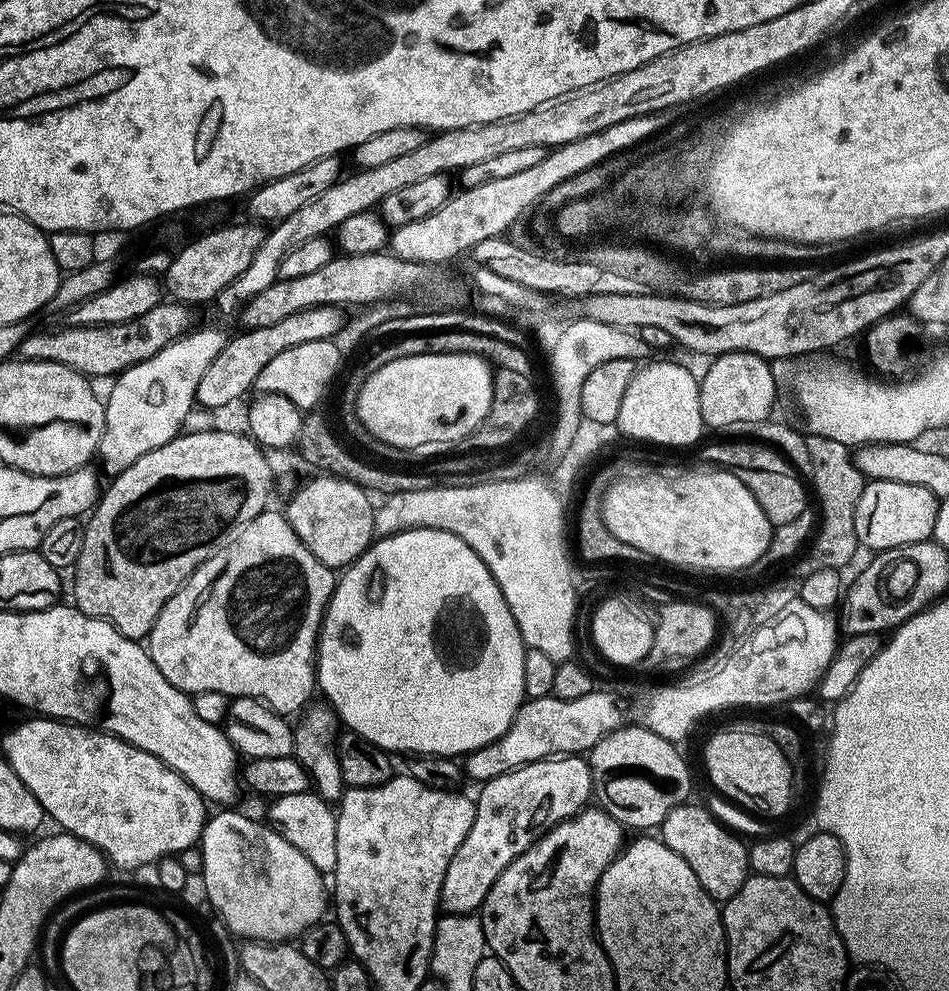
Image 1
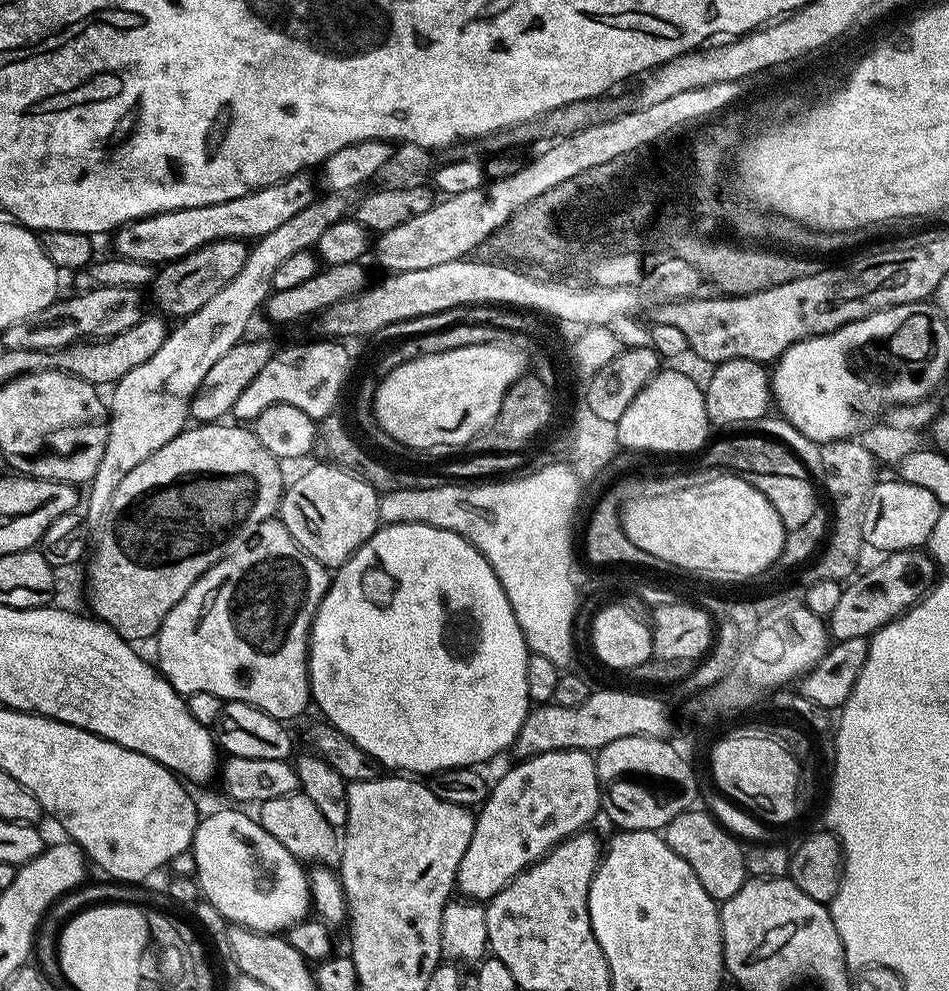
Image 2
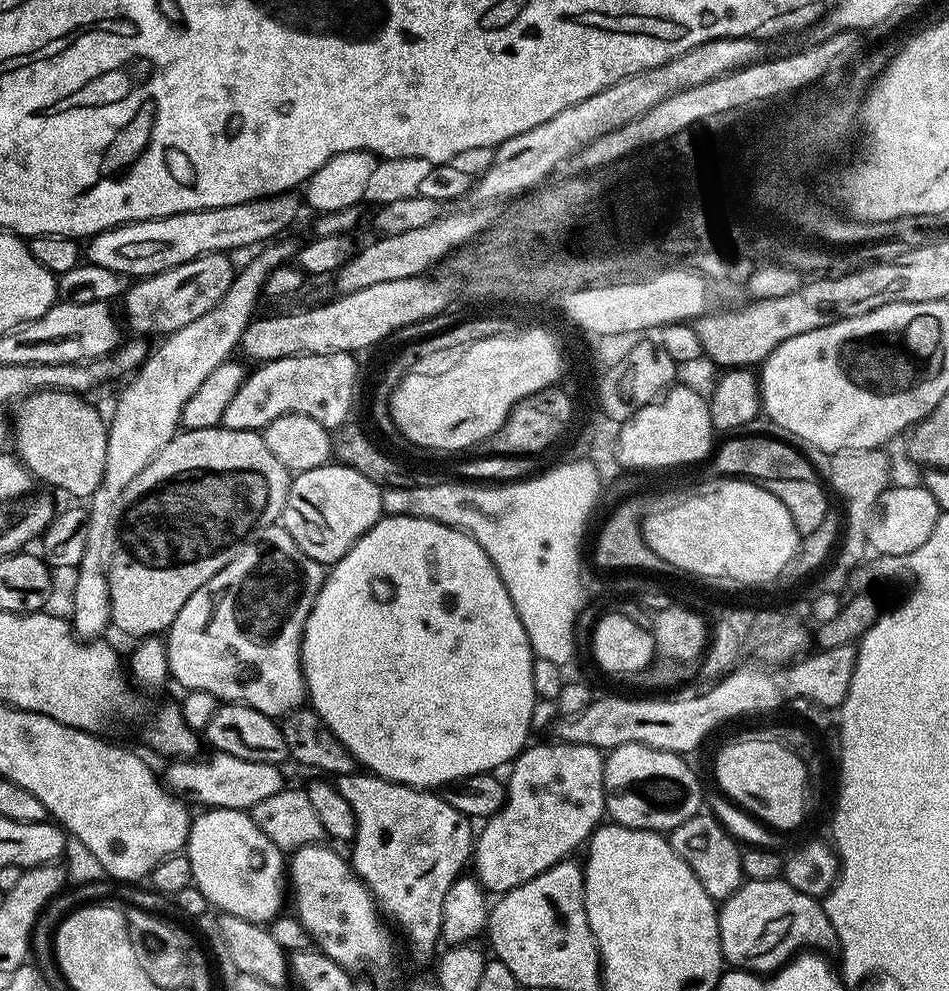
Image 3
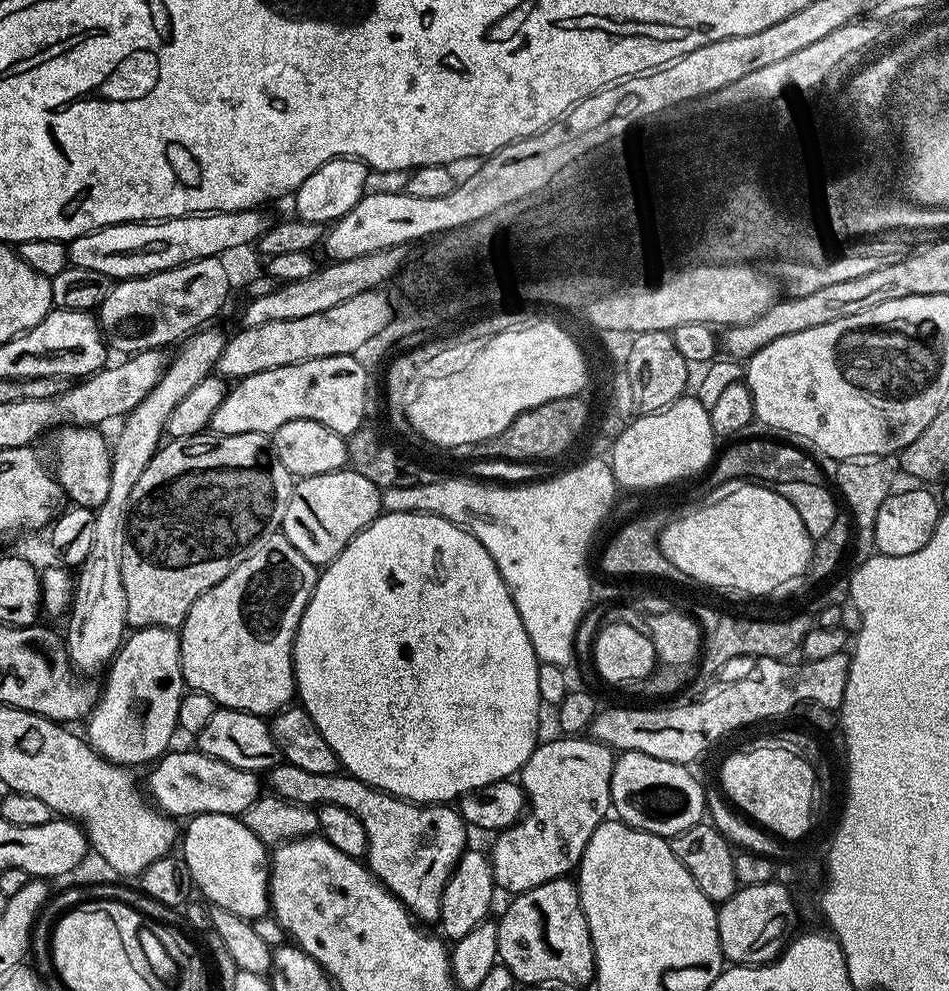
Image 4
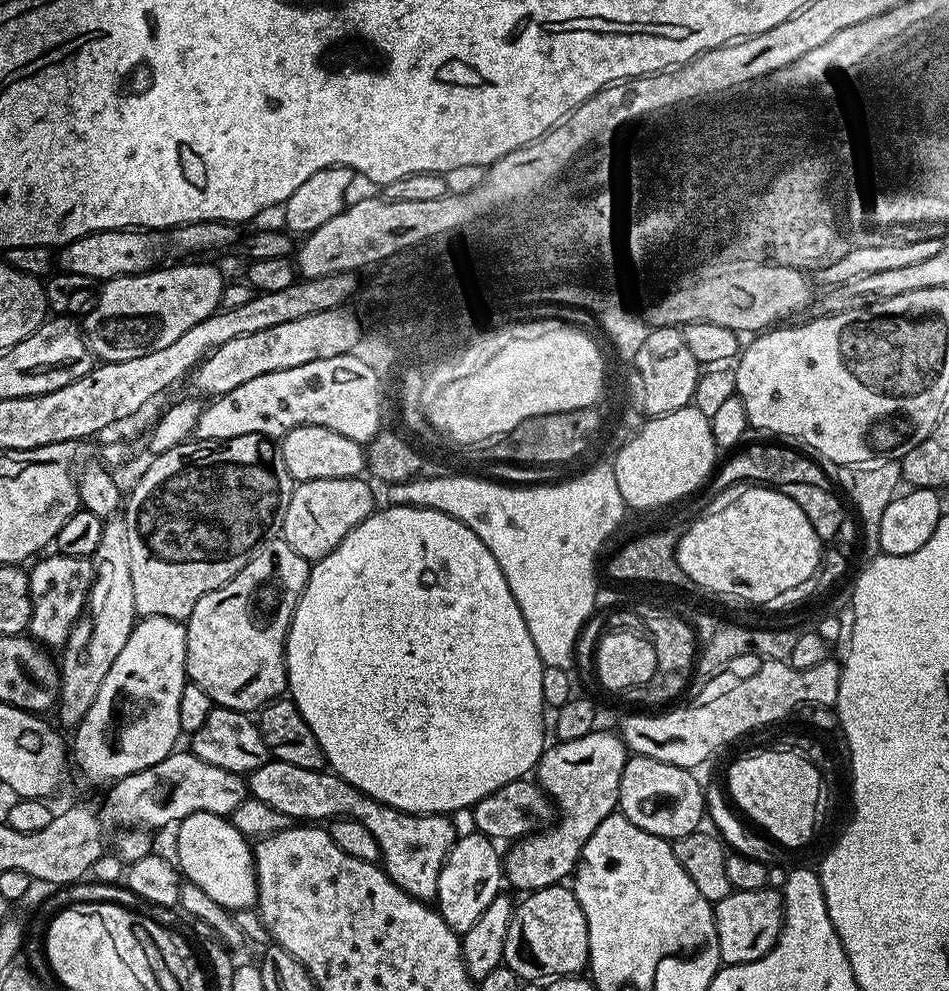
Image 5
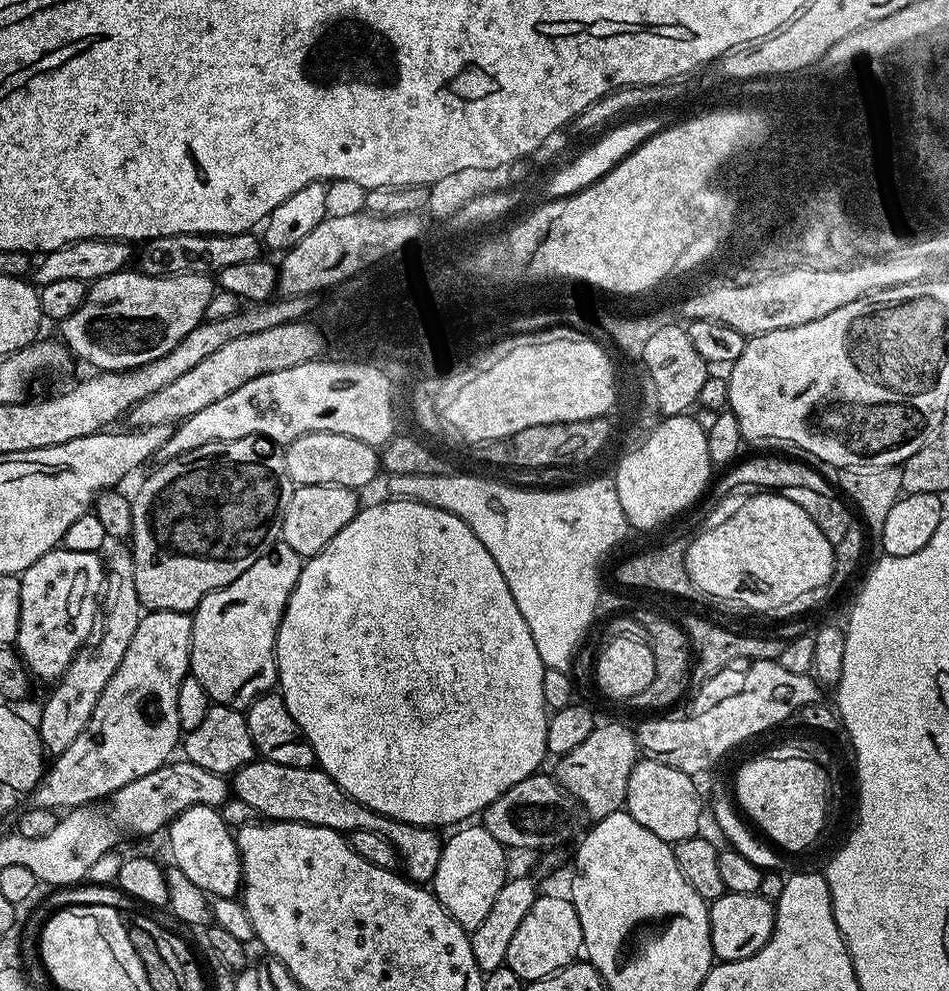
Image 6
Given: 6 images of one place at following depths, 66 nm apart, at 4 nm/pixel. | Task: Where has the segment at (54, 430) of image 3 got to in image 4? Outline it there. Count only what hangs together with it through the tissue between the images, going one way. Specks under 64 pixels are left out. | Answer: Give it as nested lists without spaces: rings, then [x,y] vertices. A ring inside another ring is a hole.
[[[70,424],[55,429],[51,437],[52,444],[56,447],[56,464],[54,463],[54,475],[60,481],[65,497],[77,508],[97,509],[106,502],[106,494],[110,494],[110,470],[112,469],[112,453],[109,441],[104,441],[104,436],[99,427],[81,426]]]

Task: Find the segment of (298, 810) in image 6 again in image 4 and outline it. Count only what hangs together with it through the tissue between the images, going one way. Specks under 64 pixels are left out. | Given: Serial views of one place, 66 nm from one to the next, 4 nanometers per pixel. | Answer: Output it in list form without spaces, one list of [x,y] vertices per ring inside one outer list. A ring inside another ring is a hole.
[[[287,762],[277,763],[276,767],[267,773],[267,779],[272,783],[271,791],[284,800],[307,806],[333,804],[350,810],[350,814],[354,814],[358,822],[366,826],[366,838],[368,839],[366,863],[369,870],[408,907],[408,911],[417,921],[439,921],[442,890],[446,886],[448,875],[469,847],[470,829],[455,807],[448,804],[412,804],[408,800],[399,800],[396,796],[379,792],[377,788],[372,788],[366,782],[356,780],[350,775],[310,774],[306,770],[294,771],[292,765]]]

